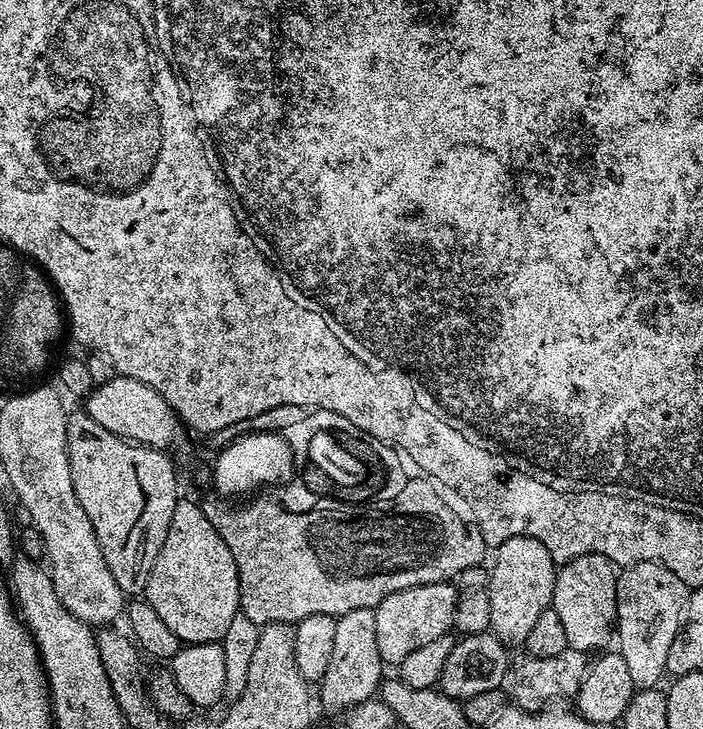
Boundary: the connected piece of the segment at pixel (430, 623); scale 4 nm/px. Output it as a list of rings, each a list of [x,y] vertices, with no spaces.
[[[452,582],[443,584],[423,584],[410,590],[398,590],[398,594],[390,594],[390,598],[382,598],[382,602],[374,609],[374,623],[378,629],[378,654],[382,654],[385,665],[398,666],[409,657],[414,650],[434,642],[434,638],[442,638],[453,631],[456,622],[456,585]]]

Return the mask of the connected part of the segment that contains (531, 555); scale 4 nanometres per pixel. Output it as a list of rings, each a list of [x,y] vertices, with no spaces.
[[[515,536],[495,549],[496,561],[490,564],[490,630],[506,646],[524,646],[542,612],[552,606],[558,565],[550,550],[538,538]]]

